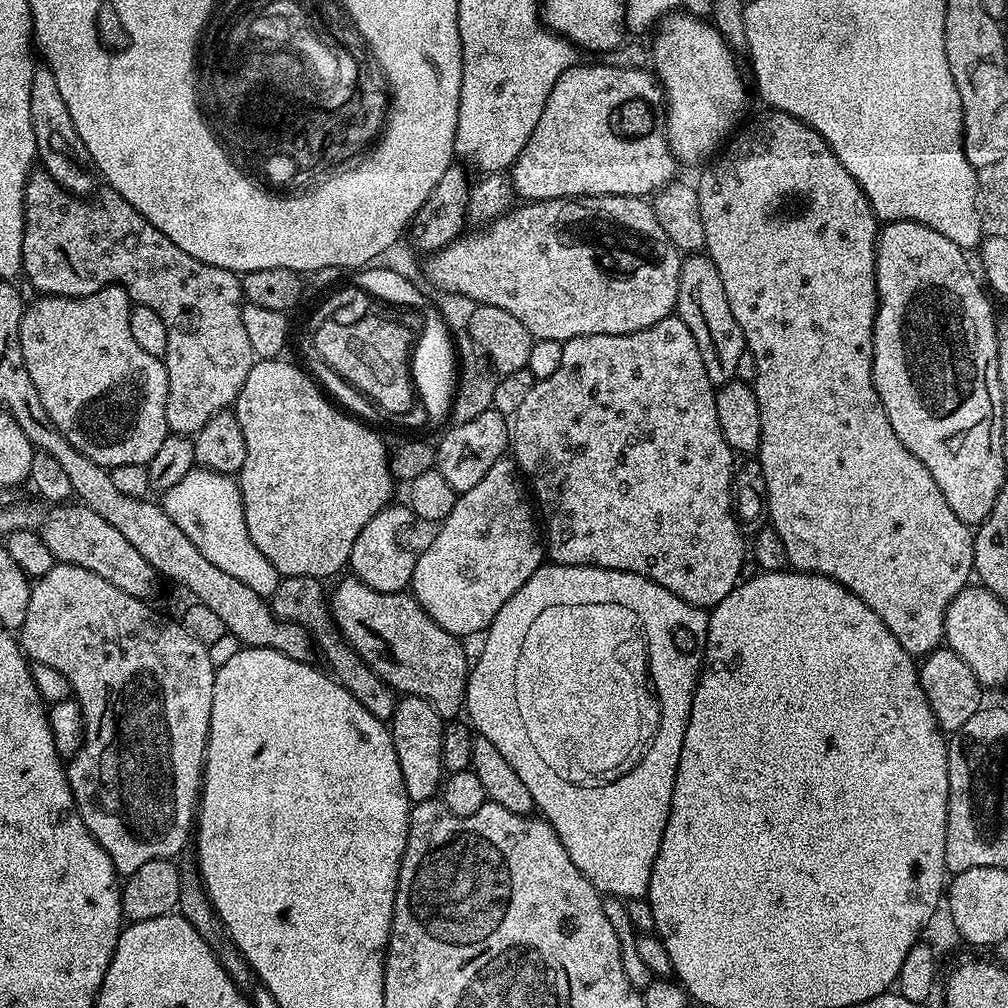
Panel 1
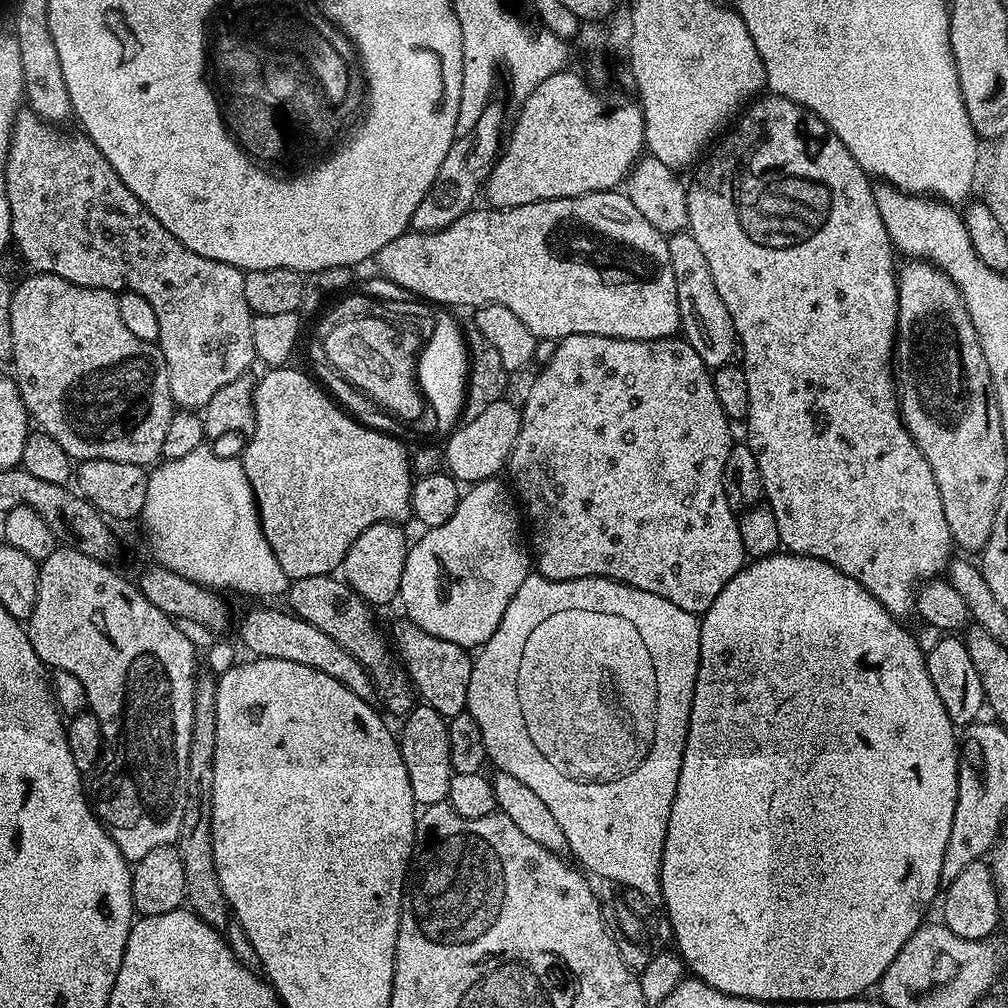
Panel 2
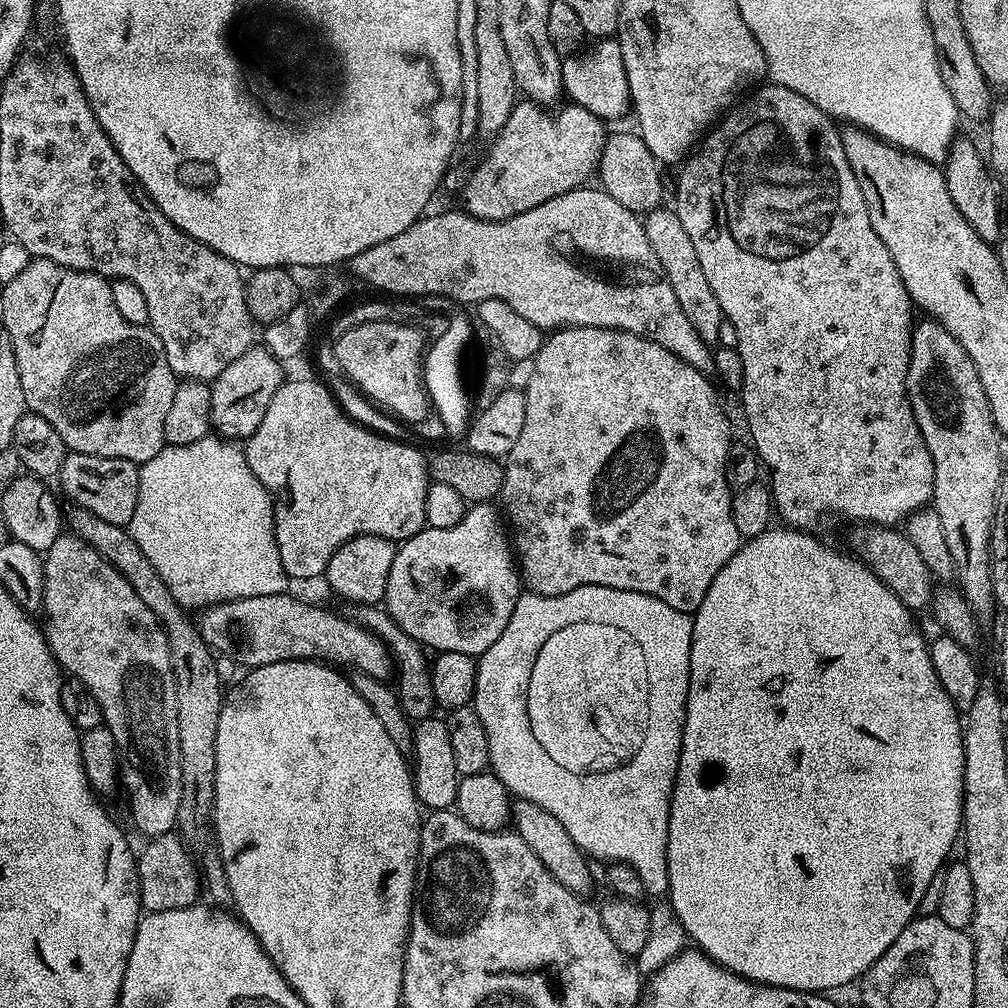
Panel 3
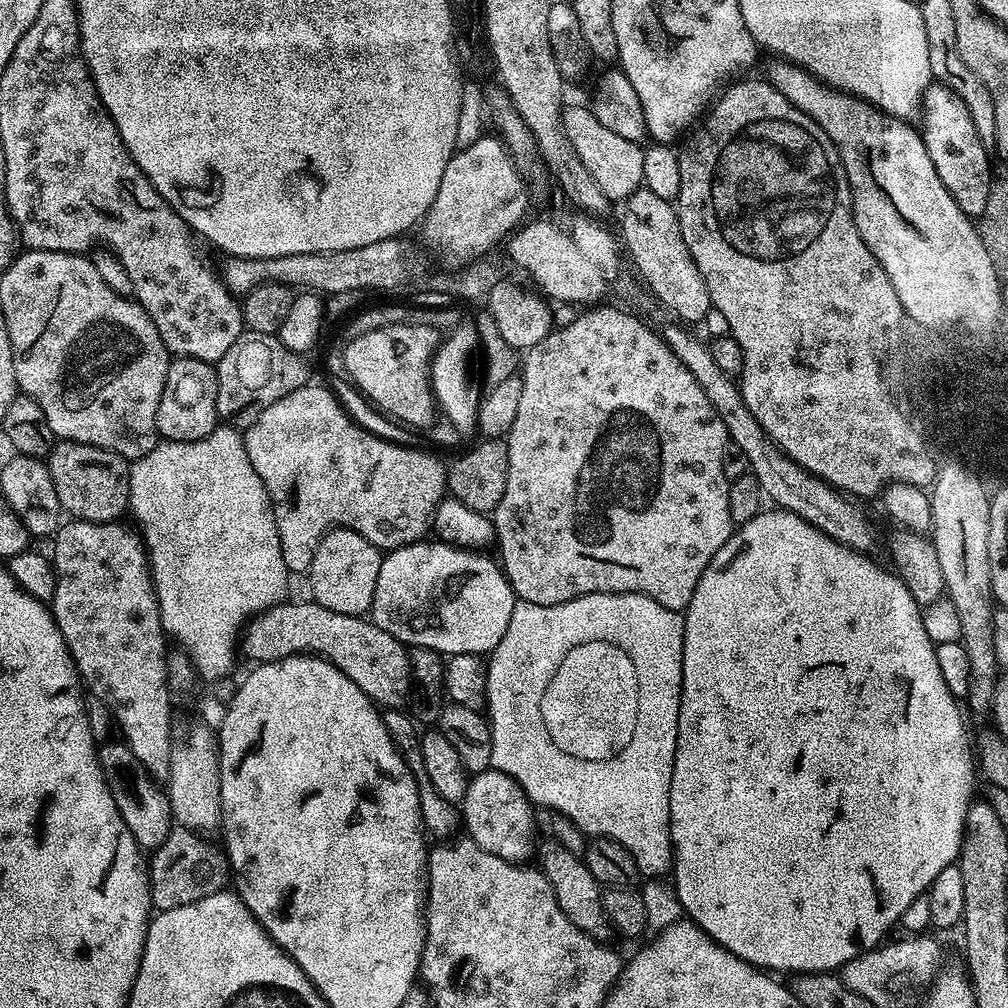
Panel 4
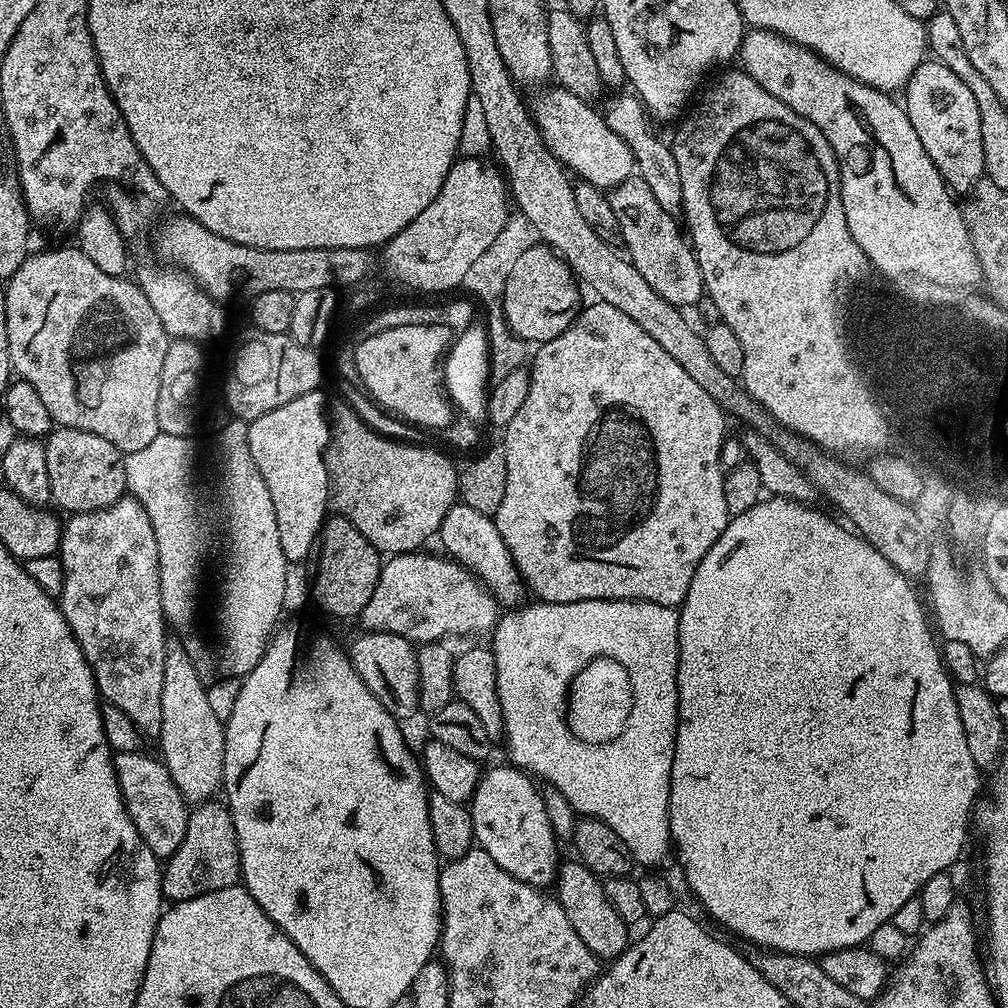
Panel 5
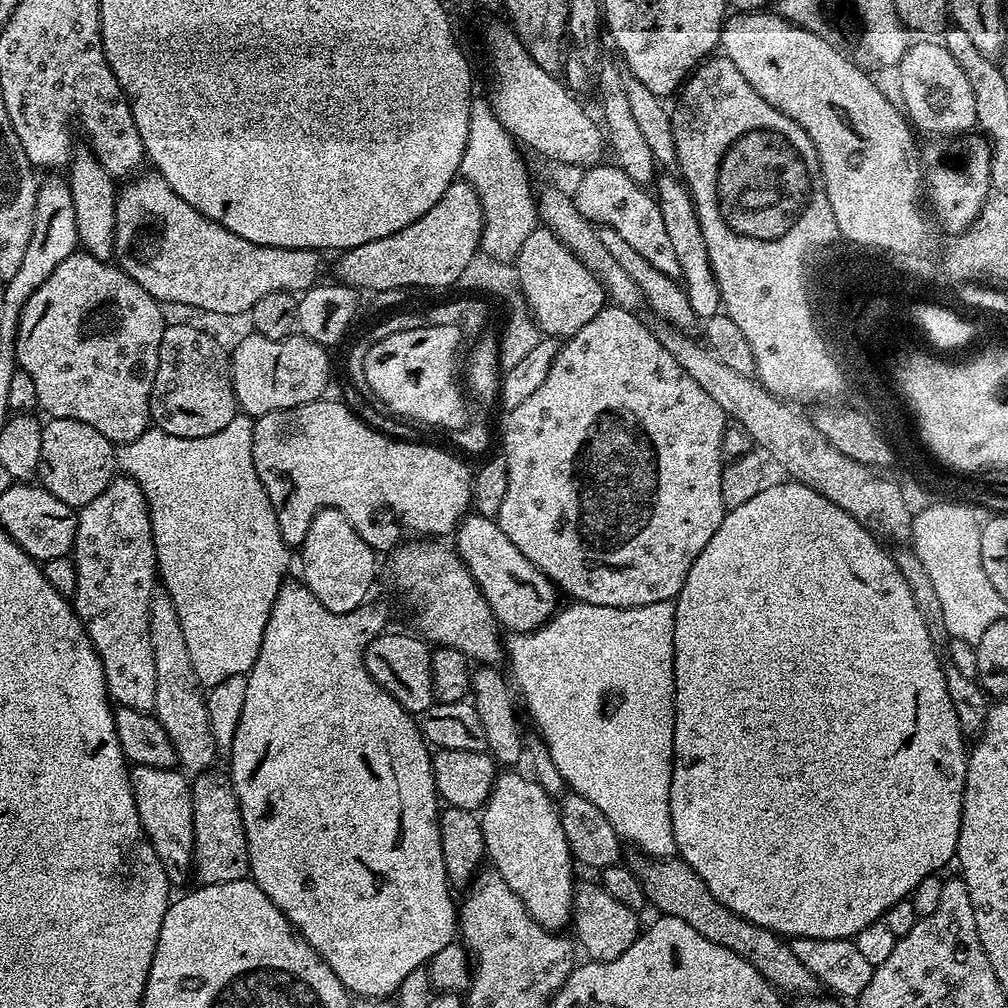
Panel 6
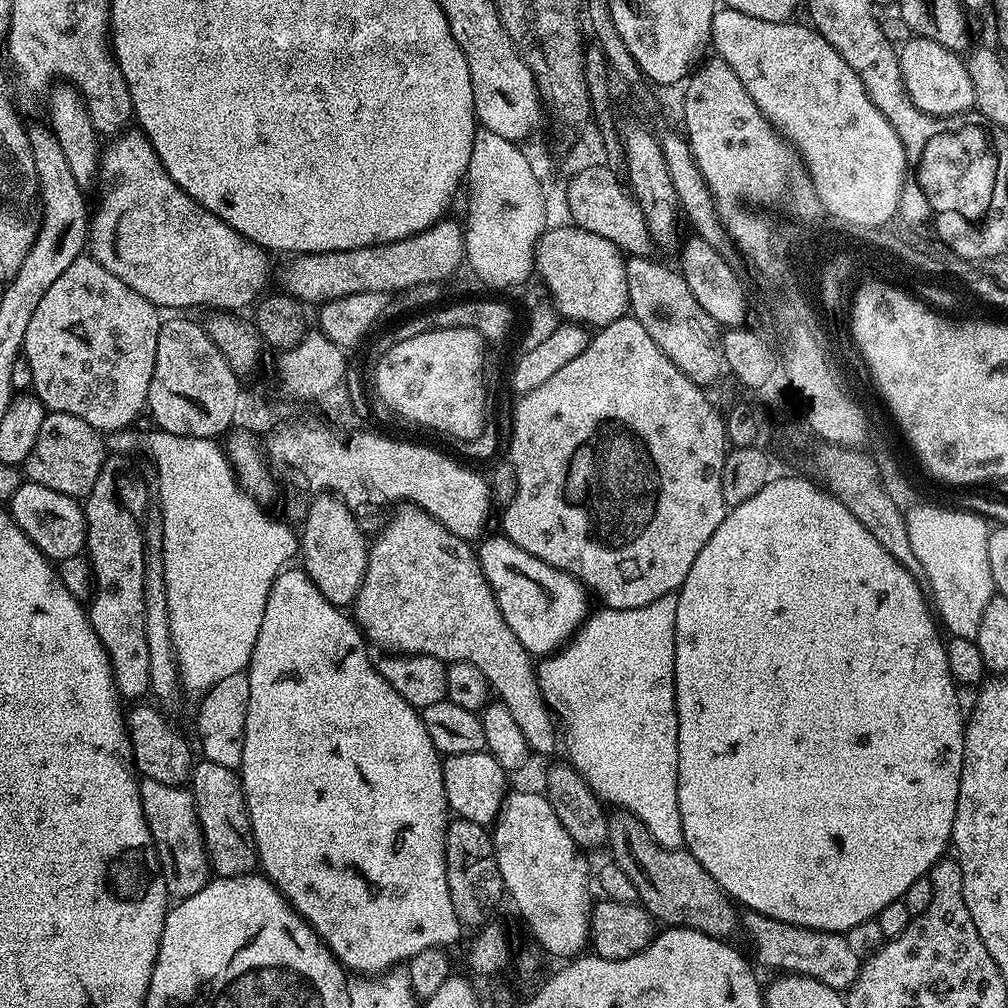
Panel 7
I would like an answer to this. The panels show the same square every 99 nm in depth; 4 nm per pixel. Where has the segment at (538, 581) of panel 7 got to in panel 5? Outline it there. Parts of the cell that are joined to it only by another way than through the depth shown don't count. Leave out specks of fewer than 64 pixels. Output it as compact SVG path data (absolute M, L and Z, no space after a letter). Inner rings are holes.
M457 502L452 505L446 518L442 518L439 540L441 546L445 548L443 551L451 559L460 561L469 572L475 573L483 584L488 585L497 605L508 610L516 610L525 603L526 585L520 569L516 567L510 550L506 550L506 542L502 542L502 534L498 534L498 526L492 516L479 513L473 506Z

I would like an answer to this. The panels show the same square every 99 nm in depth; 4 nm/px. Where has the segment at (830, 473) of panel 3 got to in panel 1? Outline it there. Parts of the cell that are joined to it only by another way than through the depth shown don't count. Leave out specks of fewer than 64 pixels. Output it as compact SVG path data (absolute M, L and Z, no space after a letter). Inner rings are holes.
M768 110L765 116L758 117L753 124L746 124L703 169L705 172L701 174L700 181L695 181L694 187L698 194L698 210L702 214L702 230L706 230L703 249L722 277L722 287L726 289L726 302L730 302L734 322L742 326L747 351L756 359L754 387L762 422L758 459L766 474L766 516L771 528L778 530L778 538L782 538L782 543L786 546L788 563L795 571L817 572L820 576L846 586L846 590L862 598L862 602L866 602L866 606L870 606L870 610L874 610L874 614L882 618L882 622L886 622L890 634L898 638L902 650L906 650L914 658L923 658L944 644L946 610L953 598L963 588L969 587L971 580L968 579L973 579L974 532L969 525L962 522L962 518L958 518L958 514L954 514L954 510L950 510L950 502L942 498L942 490L938 490L938 482L934 482L930 470L926 470L924 463L910 454L910 450L906 450L902 442L898 442L898 434L894 434L894 426L890 426L890 418L872 384L878 218L862 186L858 186L850 170L846 170L846 166L838 162L834 150L808 124L803 124L790 114L775 110Z

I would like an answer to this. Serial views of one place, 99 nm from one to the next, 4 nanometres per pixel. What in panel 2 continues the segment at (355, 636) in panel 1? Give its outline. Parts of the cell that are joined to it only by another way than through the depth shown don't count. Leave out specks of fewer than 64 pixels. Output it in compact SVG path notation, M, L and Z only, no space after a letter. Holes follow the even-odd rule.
M400 618L392 632L390 628L390 640L401 664L408 671L417 697L423 703L438 710L438 714L445 718L456 716L467 709L473 662L469 649L454 642L446 642L446 638L434 638L434 634L426 634L426 630L422 630L413 620L407 618Z

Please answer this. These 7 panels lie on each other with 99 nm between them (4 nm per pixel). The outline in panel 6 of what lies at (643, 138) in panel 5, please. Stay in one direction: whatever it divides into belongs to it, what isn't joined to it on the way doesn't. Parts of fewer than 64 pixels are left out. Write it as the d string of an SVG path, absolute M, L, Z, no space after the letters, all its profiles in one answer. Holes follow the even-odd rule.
M659 175L654 182L654 194L657 198L659 212L666 225L666 234L673 245L674 254L678 256L682 285L692 306L695 317L705 320L720 310L720 291L713 277L713 270L706 249L705 239L702 238L701 224L698 222L696 207L687 185L675 175Z

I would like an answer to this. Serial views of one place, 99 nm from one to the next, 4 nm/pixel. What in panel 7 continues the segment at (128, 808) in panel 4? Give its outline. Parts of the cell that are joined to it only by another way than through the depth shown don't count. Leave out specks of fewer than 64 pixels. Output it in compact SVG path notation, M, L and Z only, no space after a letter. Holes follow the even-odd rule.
M144 778L140 780L142 810L152 835L155 859L164 875L166 890L173 901L179 902L198 894L210 879L208 851L204 845L202 826L198 822L196 803L187 787L166 786L162 782Z

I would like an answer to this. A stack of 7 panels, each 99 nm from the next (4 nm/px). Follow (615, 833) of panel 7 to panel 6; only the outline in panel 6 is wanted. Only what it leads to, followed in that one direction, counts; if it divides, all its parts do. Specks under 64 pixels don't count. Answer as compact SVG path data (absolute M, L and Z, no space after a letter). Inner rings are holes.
M643 854L637 857L634 863L636 877L640 879L645 901L649 905L653 904L657 913L682 918L682 922L694 926L702 938L710 938L710 942L726 946L726 950L738 954L738 958L754 966L754 970L758 970L758 974L762 974L762 978L766 978L781 994L793 992L796 998L812 998L819 993L816 991L821 991L822 985L816 981L814 974L810 974L810 970L806 970L806 966L794 958L791 947L781 937L762 926L743 920L722 902L718 902L718 898L710 894L706 882L698 878L690 865L679 858L649 858Z

